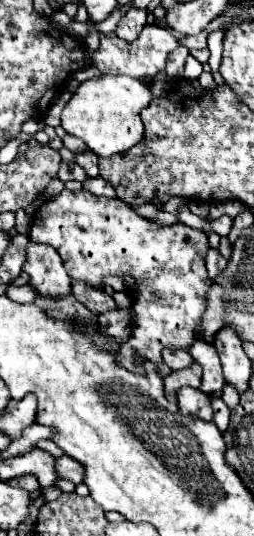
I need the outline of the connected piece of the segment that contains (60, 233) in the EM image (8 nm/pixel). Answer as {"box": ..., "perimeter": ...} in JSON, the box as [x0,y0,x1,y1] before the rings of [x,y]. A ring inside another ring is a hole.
{"box":[30,189,212,379],"perimeter":[[[64,189],[60,195],[44,203],[32,221],[30,241],[50,245],[58,251],[64,261],[66,273],[76,279],[84,281],[96,289],[104,289],[104,277],[120,275],[132,289],[126,289],[132,297],[132,311],[134,311],[134,329],[128,341],[120,345],[116,353],[116,363],[126,367],[128,371],[146,375],[144,363],[150,361],[156,365],[158,375],[164,379],[172,373],[172,369],[162,359],[162,349],[190,349],[196,341],[196,333],[202,323],[202,315],[206,311],[206,293],[210,291],[212,283],[206,275],[206,253],[210,249],[208,237],[200,229],[192,229],[188,225],[158,225],[150,219],[140,217],[130,205],[122,203],[120,199],[96,197],[88,191],[68,191]]]}

